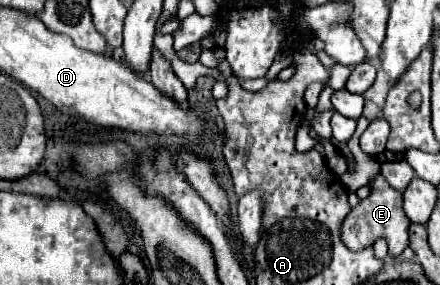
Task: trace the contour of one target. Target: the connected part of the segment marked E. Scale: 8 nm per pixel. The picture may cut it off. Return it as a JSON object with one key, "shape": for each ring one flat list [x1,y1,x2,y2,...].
{"shape":[[379,174,371,182,369,196,365,200,361,200,355,208,351,208,351,212,345,216,345,220,341,224,341,240,349,250,359,252,359,250,373,246,375,240,385,238,389,244,389,256,397,258,409,246,409,224,411,224,411,220,407,218,407,214,403,210,403,194,397,192]]}

